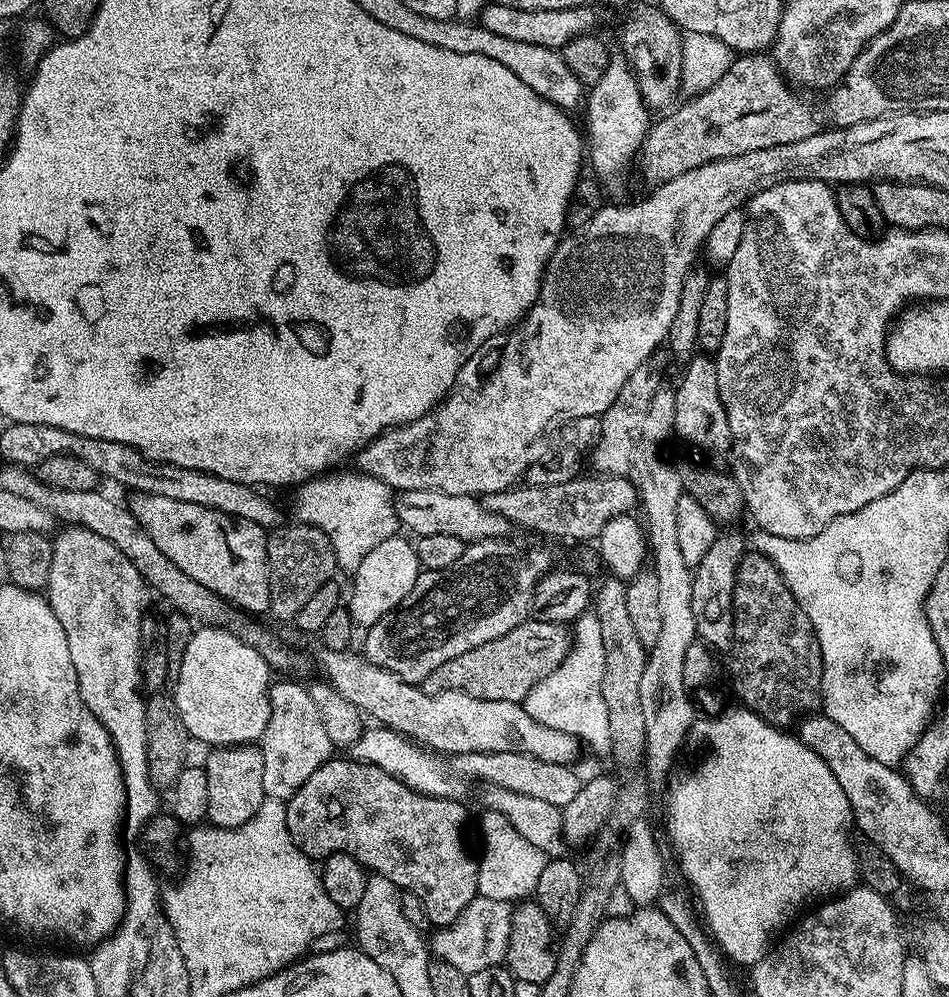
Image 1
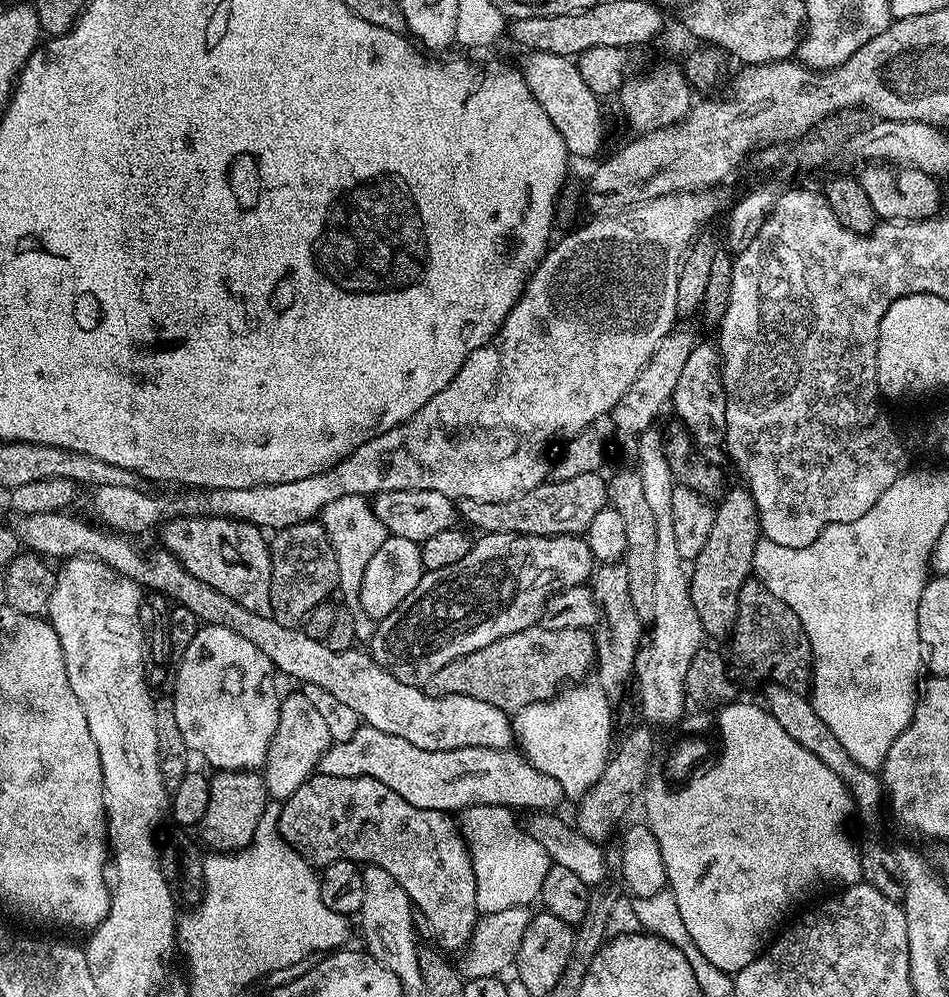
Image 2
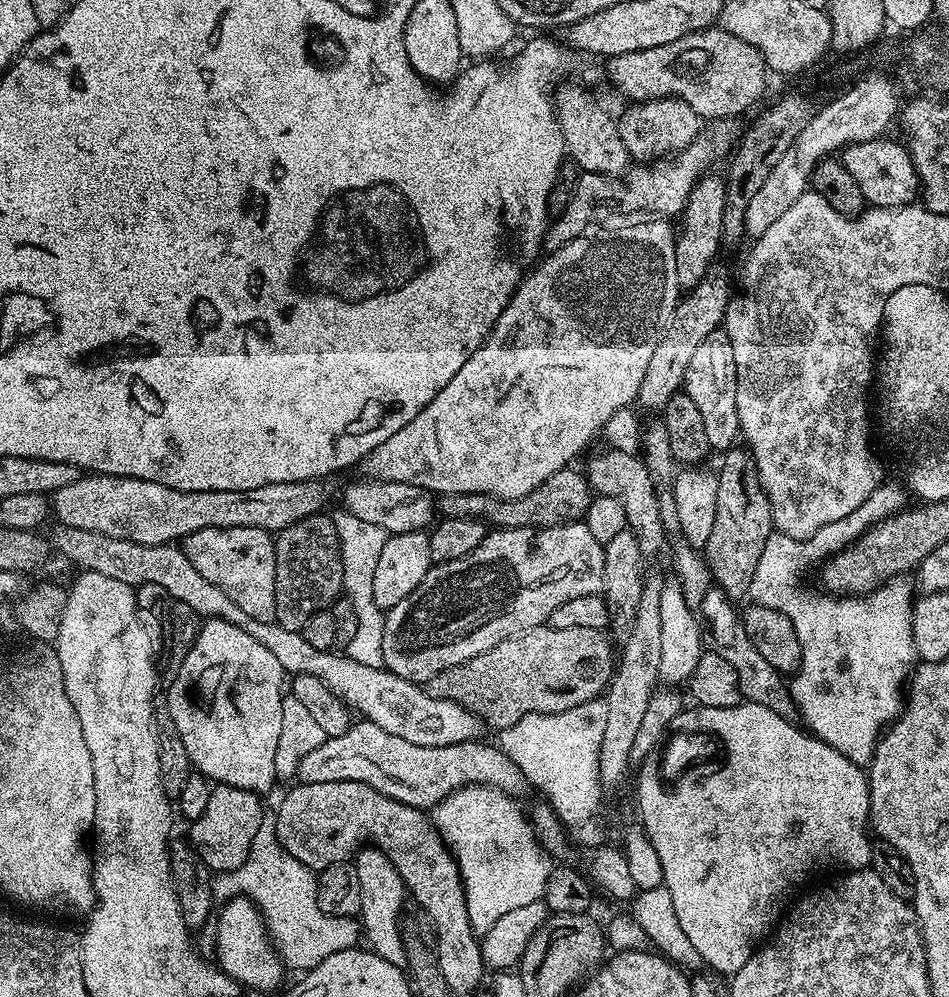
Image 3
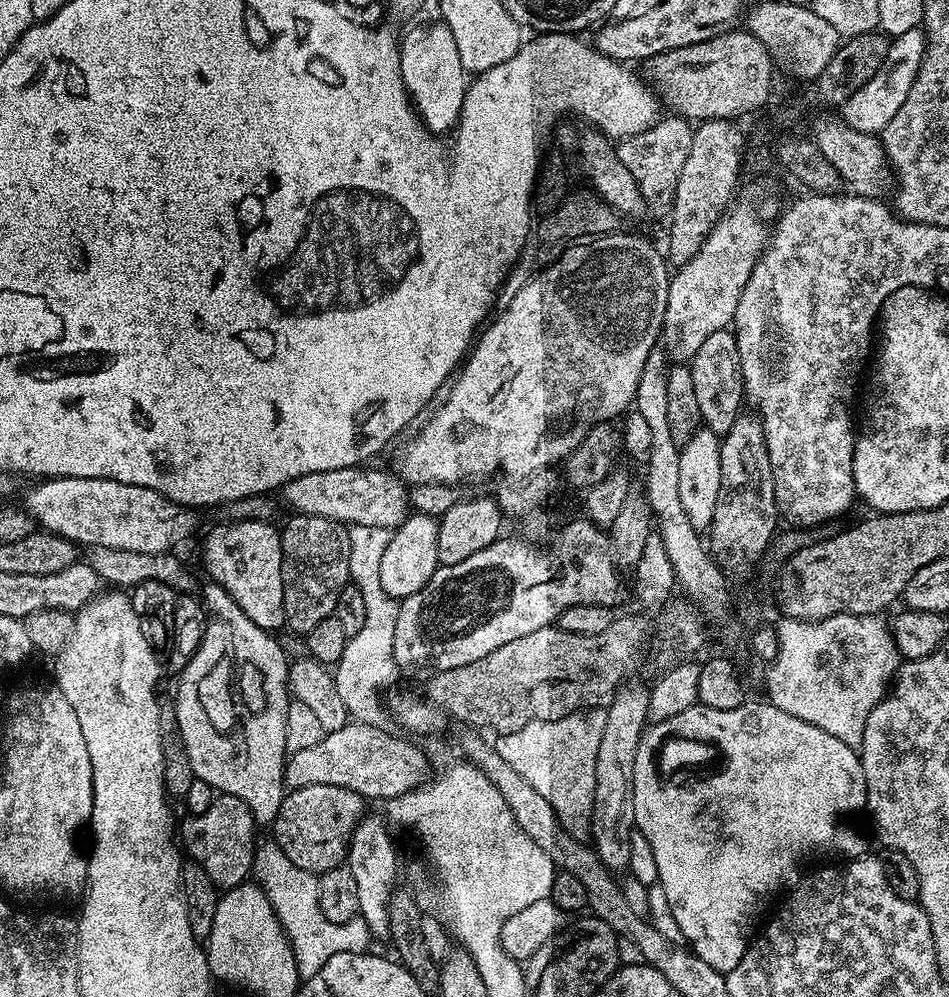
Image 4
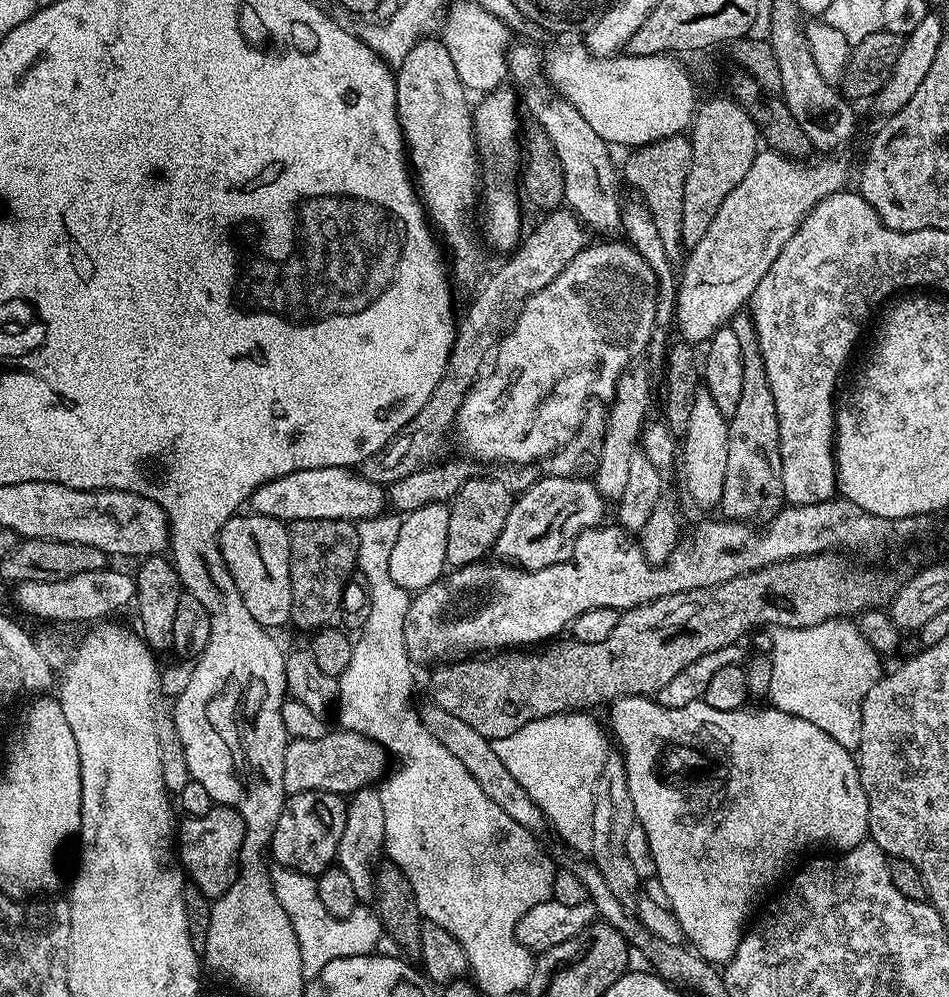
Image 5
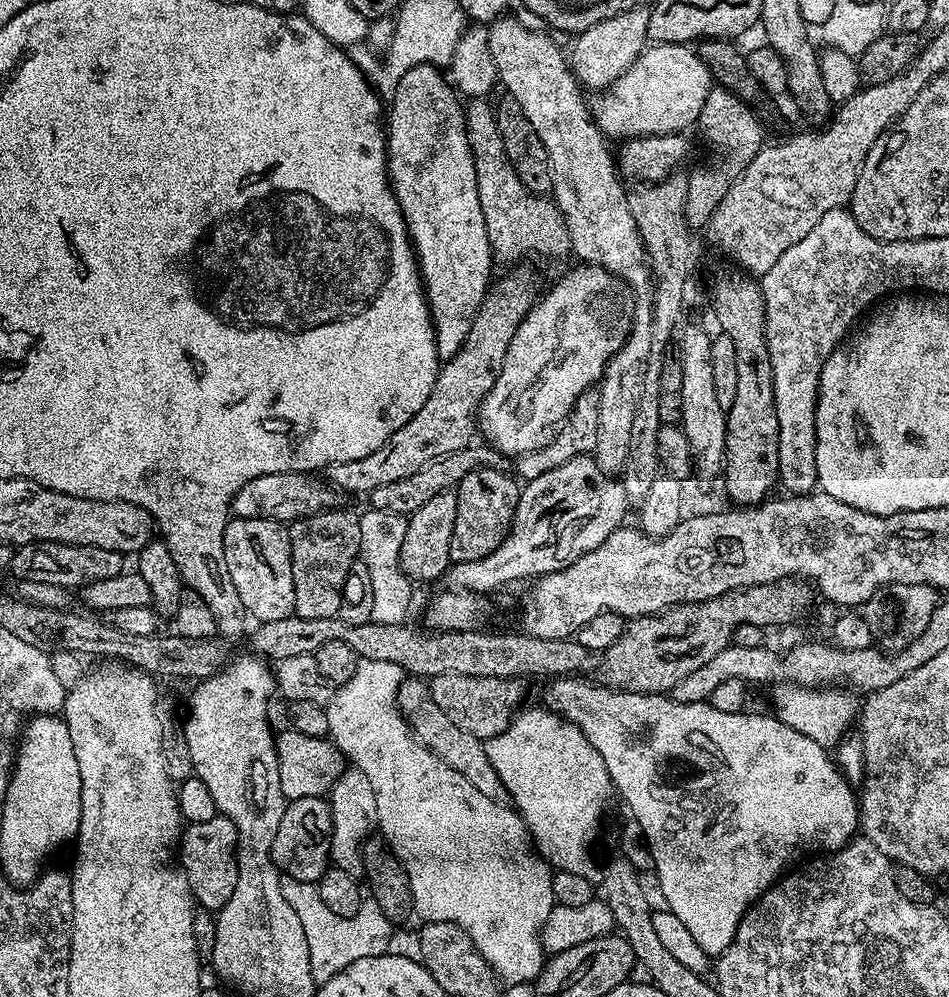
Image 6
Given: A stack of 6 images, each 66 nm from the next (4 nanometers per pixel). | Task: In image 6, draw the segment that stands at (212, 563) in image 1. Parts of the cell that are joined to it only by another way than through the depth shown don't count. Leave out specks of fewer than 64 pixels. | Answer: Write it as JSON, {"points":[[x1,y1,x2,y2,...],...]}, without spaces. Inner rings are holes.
{"points":[[262,518,229,519,224,527,224,549,226,570,230,570,230,578,234,578,240,607,249,617,253,616,253,621,261,624,278,622,278,618,286,618,295,613,292,555,288,529,281,521]]}

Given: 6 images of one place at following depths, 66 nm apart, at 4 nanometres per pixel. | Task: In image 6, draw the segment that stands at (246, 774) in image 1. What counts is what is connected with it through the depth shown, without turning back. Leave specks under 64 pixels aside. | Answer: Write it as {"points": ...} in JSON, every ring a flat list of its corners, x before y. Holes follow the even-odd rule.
{"points":[[217,814,207,822,188,824,178,841,178,859,190,882,192,899,201,909,215,914,230,902,230,894,234,894,234,886,238,882,238,862,236,827,228,816]]}

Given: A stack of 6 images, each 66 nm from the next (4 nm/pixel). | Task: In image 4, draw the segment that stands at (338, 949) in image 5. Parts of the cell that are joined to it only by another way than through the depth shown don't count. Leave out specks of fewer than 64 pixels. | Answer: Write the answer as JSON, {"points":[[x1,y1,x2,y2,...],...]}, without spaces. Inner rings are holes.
{"points":[[261,839,256,846,256,856,252,859,252,872,255,883,270,898,270,906,280,920,288,941,292,944,296,965,300,971,301,981,314,978,334,954,350,954,351,952,367,952,374,940,372,931,362,919,350,922,330,922,326,914,322,914,322,906,318,904,318,876,310,870,302,870,302,866,294,866,286,854,277,846,275,839]]}

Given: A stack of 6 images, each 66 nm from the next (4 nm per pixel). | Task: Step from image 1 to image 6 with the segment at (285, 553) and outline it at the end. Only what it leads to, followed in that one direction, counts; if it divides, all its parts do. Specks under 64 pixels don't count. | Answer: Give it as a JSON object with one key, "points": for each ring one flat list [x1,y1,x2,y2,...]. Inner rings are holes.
{"points":[[337,506,293,520,287,529,294,574,295,615,302,618,339,617,342,586,346,586,350,570,360,560,362,530,359,515]]}

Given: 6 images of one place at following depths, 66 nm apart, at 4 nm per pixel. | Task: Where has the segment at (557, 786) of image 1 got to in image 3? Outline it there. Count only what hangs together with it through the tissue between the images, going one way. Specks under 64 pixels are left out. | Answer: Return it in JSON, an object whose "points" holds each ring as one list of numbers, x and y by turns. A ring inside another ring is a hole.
{"points":[[364,718,351,724,346,734,329,736,322,746,310,750,310,754,302,758,296,776,302,784,339,780,364,782,398,802,421,810,435,808,447,796,469,784,484,784,507,792,513,798,519,797,519,792,526,787,522,770,518,770,518,766,514,766,512,759,495,743,480,743,475,739,437,748,414,746,414,742,406,742,406,738,398,738,398,734,389,734,382,730,382,726]]}

